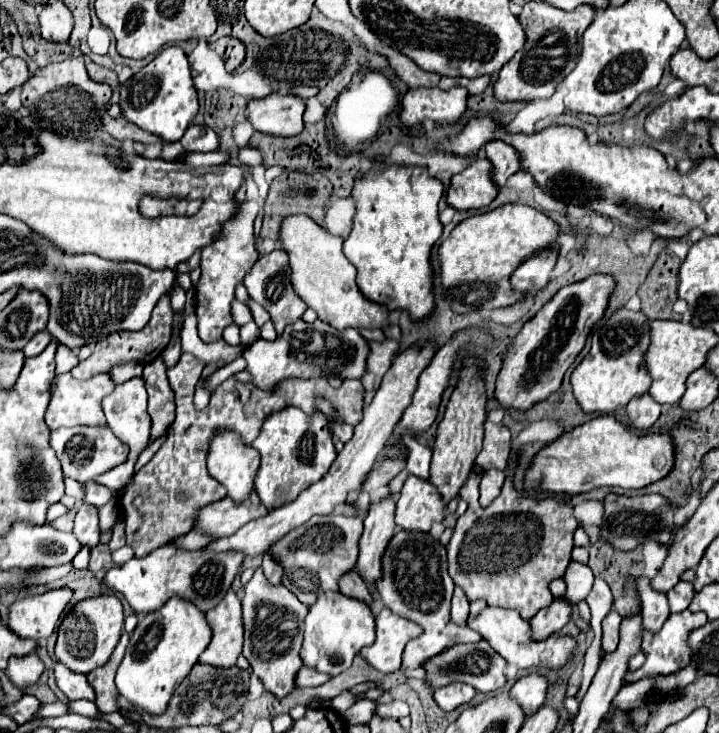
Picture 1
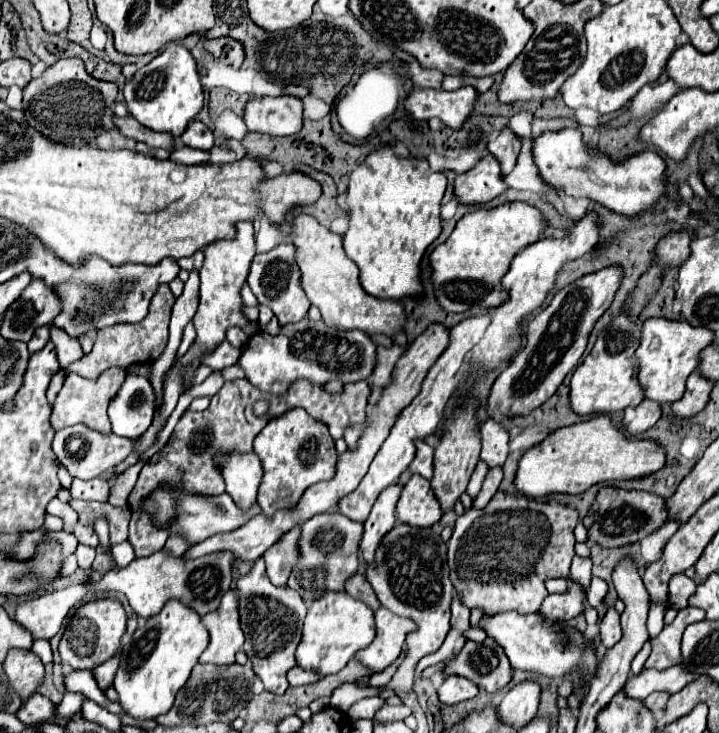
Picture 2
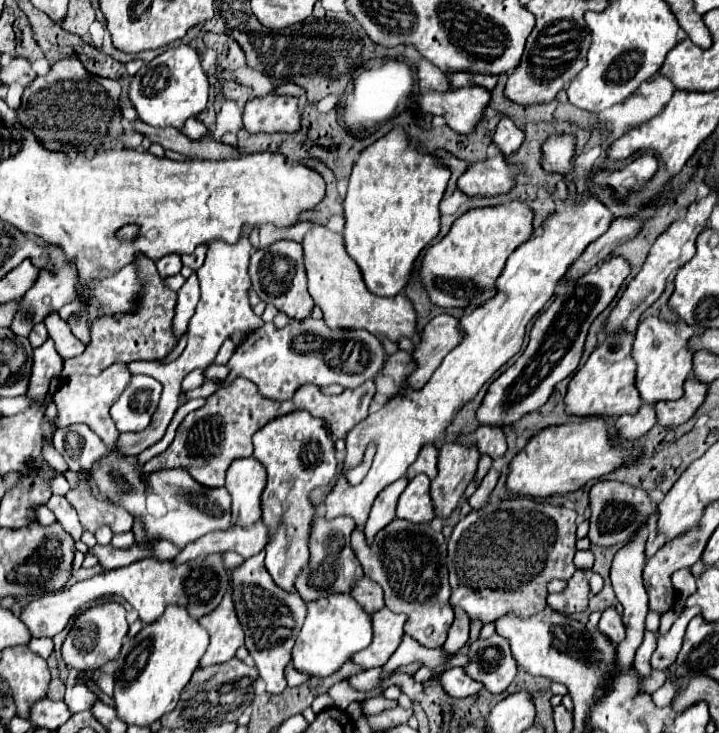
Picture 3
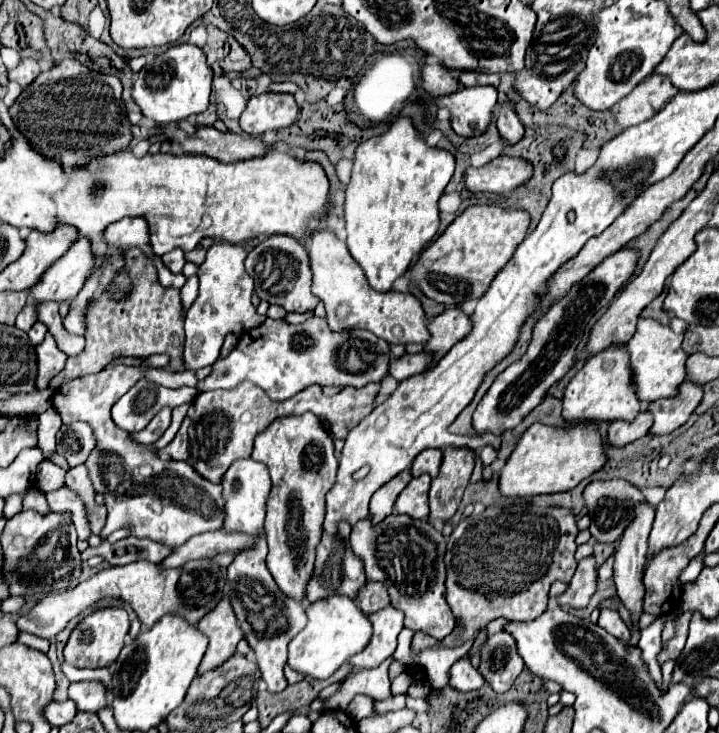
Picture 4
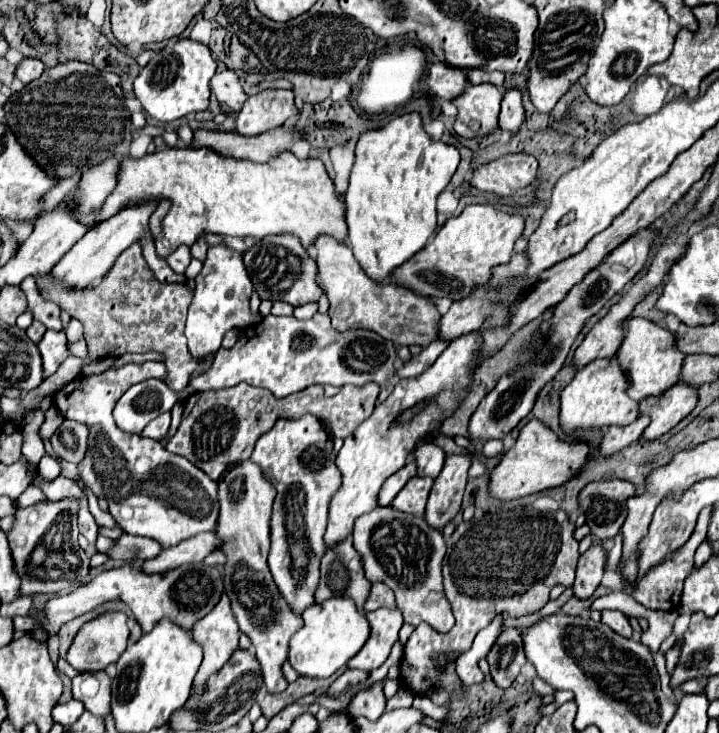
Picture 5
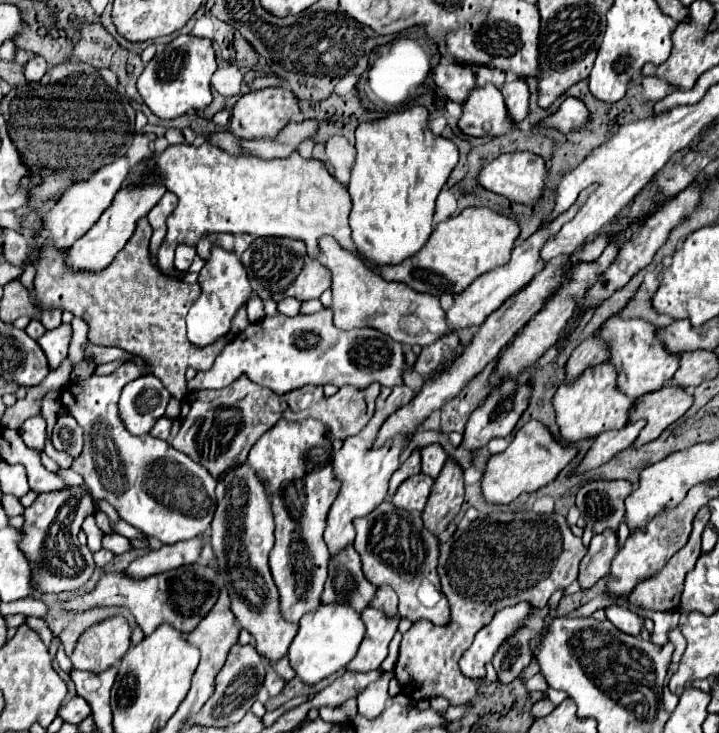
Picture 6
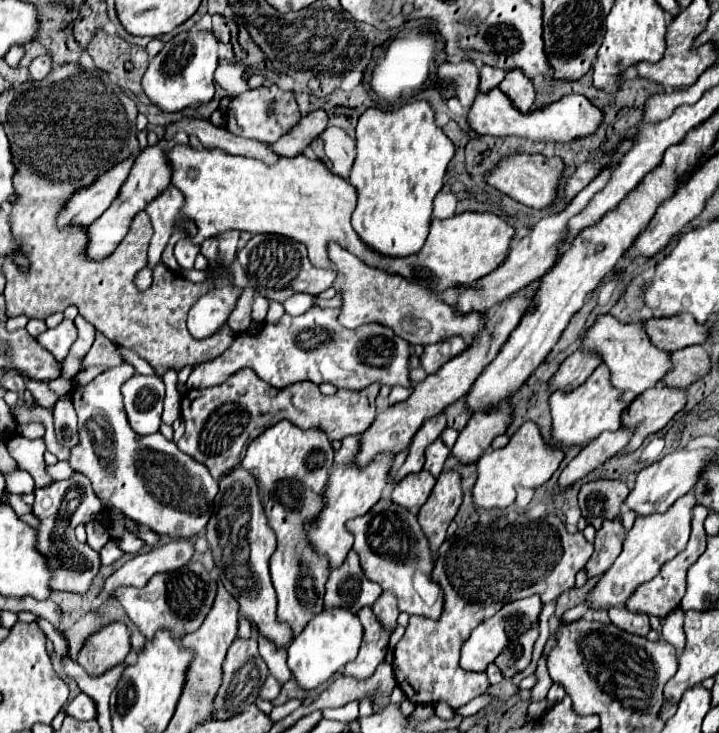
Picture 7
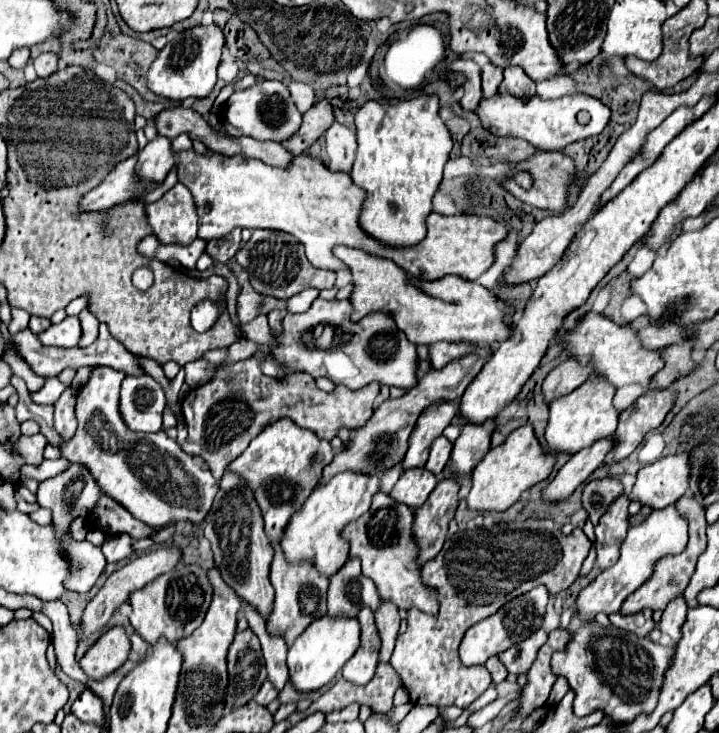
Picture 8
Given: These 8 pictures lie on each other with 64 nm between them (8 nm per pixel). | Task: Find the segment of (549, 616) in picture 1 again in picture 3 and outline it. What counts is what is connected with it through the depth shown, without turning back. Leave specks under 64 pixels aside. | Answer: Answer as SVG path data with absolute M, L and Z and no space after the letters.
M576 570L574 576L568 580L568 586L560 594L548 594L546 604L550 608L556 608L558 612L566 612L568 616L574 612L582 612L588 606L590 598L590 586L588 576L582 570Z

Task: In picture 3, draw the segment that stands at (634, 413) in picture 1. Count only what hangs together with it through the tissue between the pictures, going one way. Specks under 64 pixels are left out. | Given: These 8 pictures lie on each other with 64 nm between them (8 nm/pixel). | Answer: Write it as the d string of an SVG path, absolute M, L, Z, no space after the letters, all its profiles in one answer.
M642 404L636 414L624 414L618 418L616 428L620 438L624 440L634 440L644 436L654 424L656 424L656 410L652 404Z

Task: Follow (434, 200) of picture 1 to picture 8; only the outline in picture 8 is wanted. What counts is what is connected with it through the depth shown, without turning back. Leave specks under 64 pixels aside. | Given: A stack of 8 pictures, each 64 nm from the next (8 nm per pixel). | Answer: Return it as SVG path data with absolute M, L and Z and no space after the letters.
M418 96L394 106L366 102L356 112L358 152L350 178L366 192L358 224L384 246L416 246L426 236L426 218L432 212L432 196L442 182L444 164L452 152L452 138L438 116L436 96Z

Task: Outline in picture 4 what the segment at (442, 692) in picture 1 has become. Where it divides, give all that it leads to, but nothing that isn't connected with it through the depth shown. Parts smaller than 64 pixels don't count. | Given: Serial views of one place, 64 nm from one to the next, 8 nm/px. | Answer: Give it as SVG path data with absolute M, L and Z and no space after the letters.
M462 658L450 668L448 684L460 692L472 692L484 684L484 678L476 672L476 668L472 668L472 664L466 658Z

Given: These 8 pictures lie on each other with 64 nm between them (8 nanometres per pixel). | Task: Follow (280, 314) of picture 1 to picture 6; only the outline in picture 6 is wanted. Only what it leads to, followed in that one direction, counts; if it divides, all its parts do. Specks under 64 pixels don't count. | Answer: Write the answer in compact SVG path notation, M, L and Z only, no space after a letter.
M256 238L248 250L242 254L242 264L248 272L248 280L252 284L252 290L262 298L272 298L274 302L280 302L284 298L296 298L300 302L320 298L324 290L330 288L330 272L324 268L316 258L310 258L306 254L304 242L296 240L296 252L290 250L290 244L294 240L288 238Z

